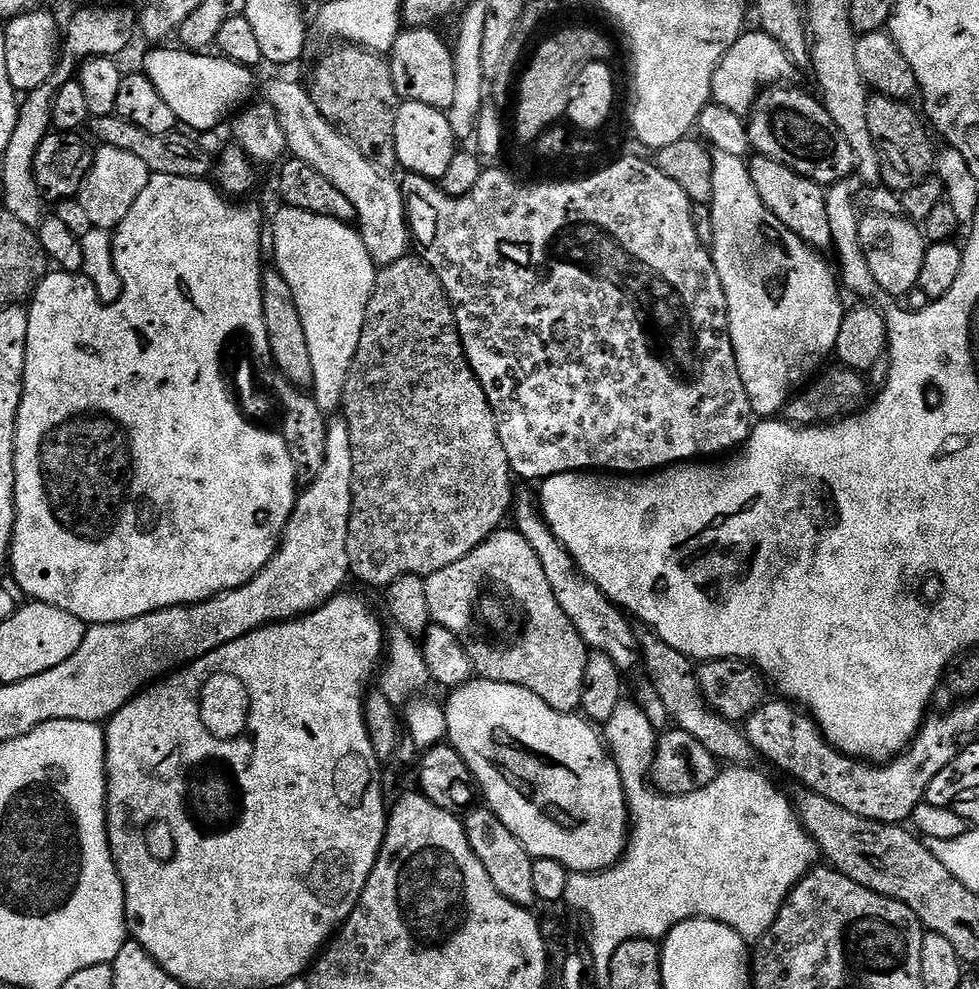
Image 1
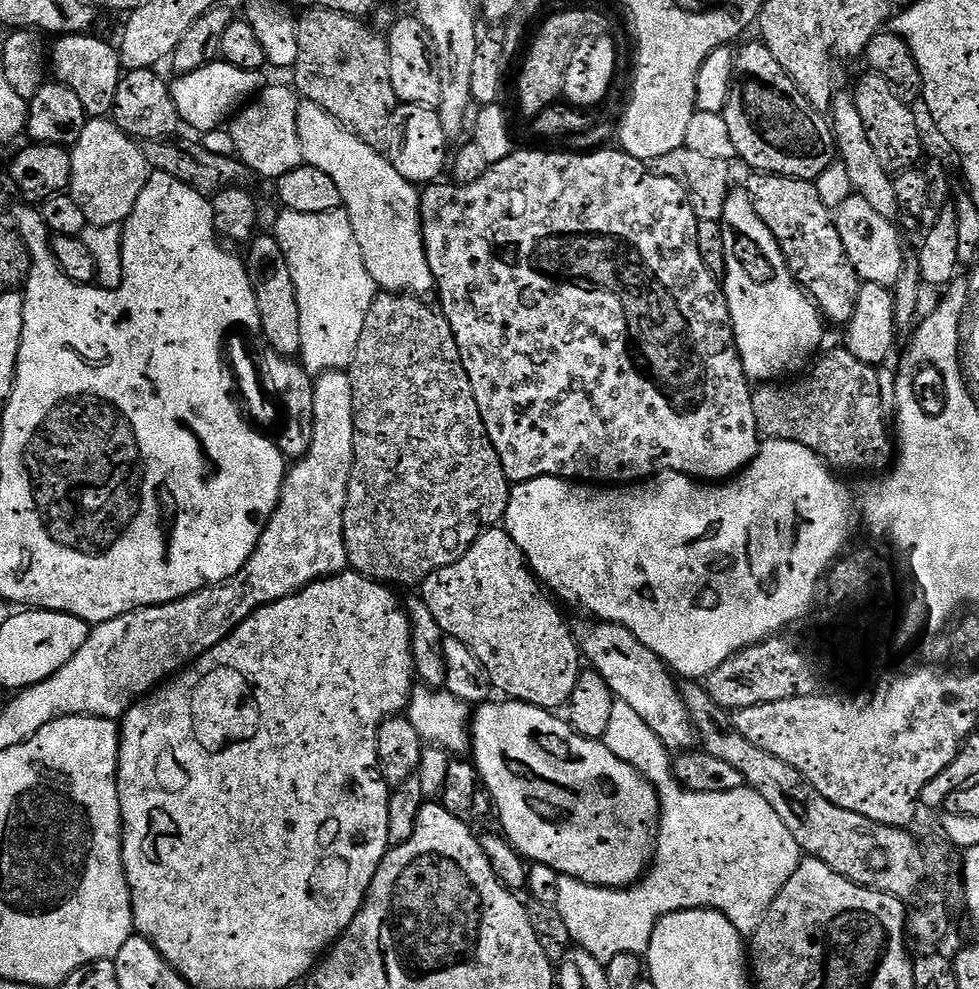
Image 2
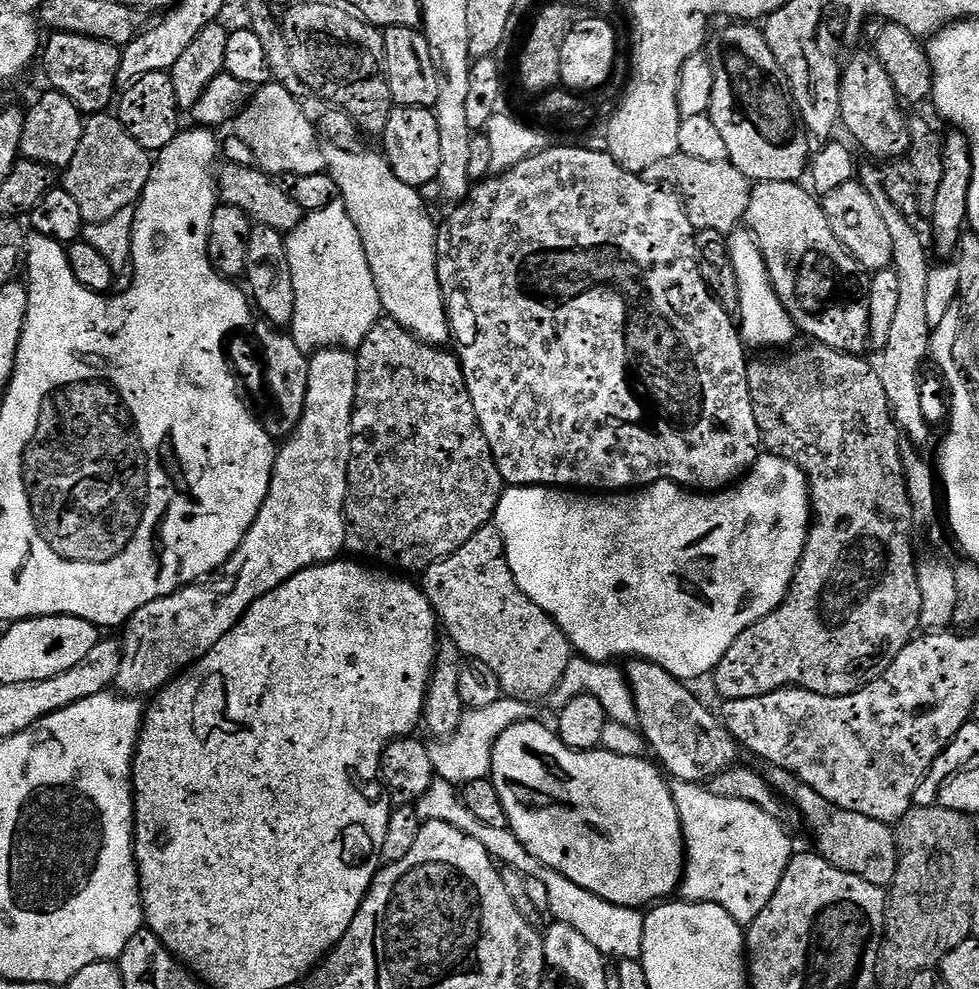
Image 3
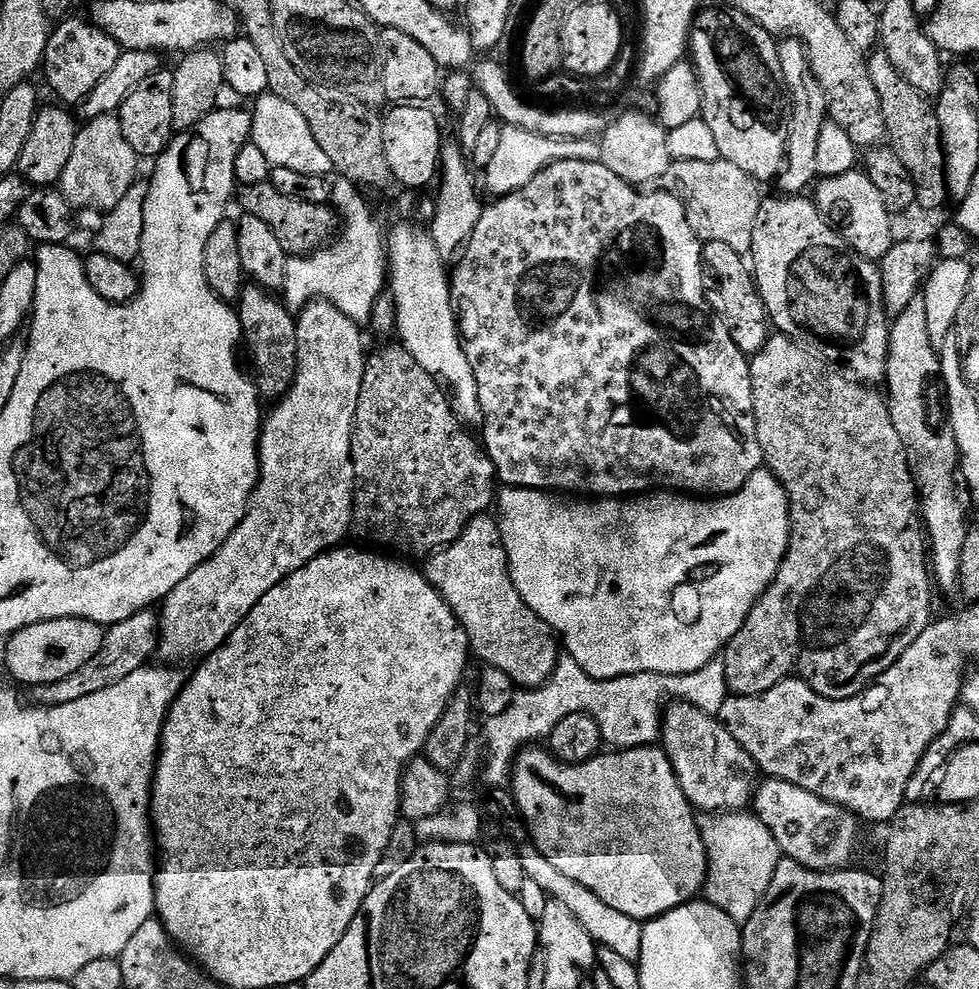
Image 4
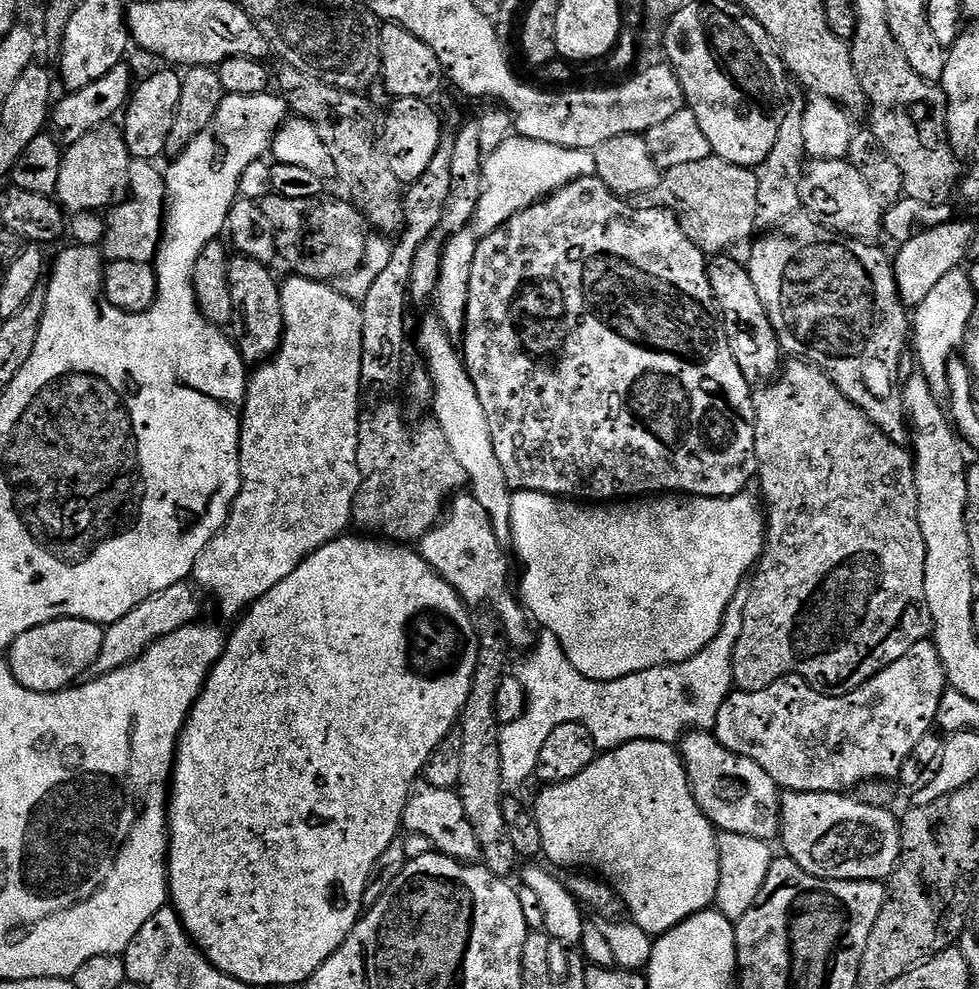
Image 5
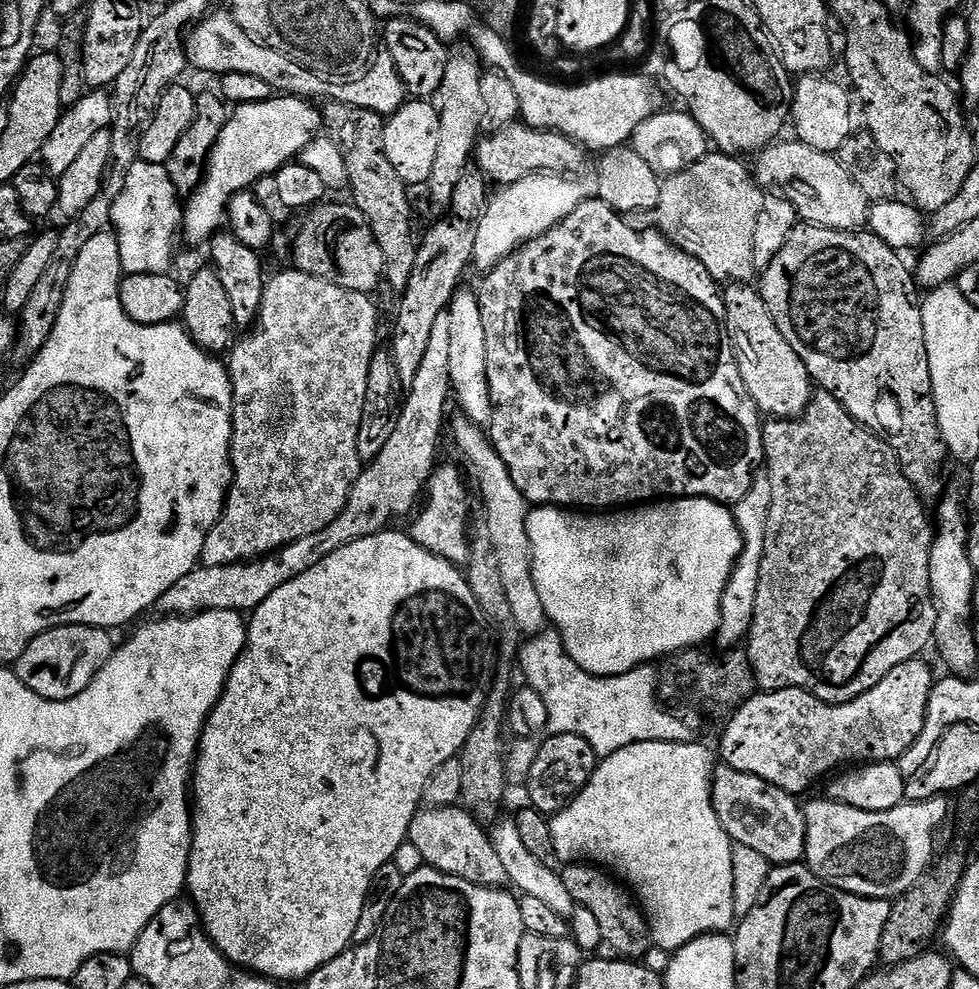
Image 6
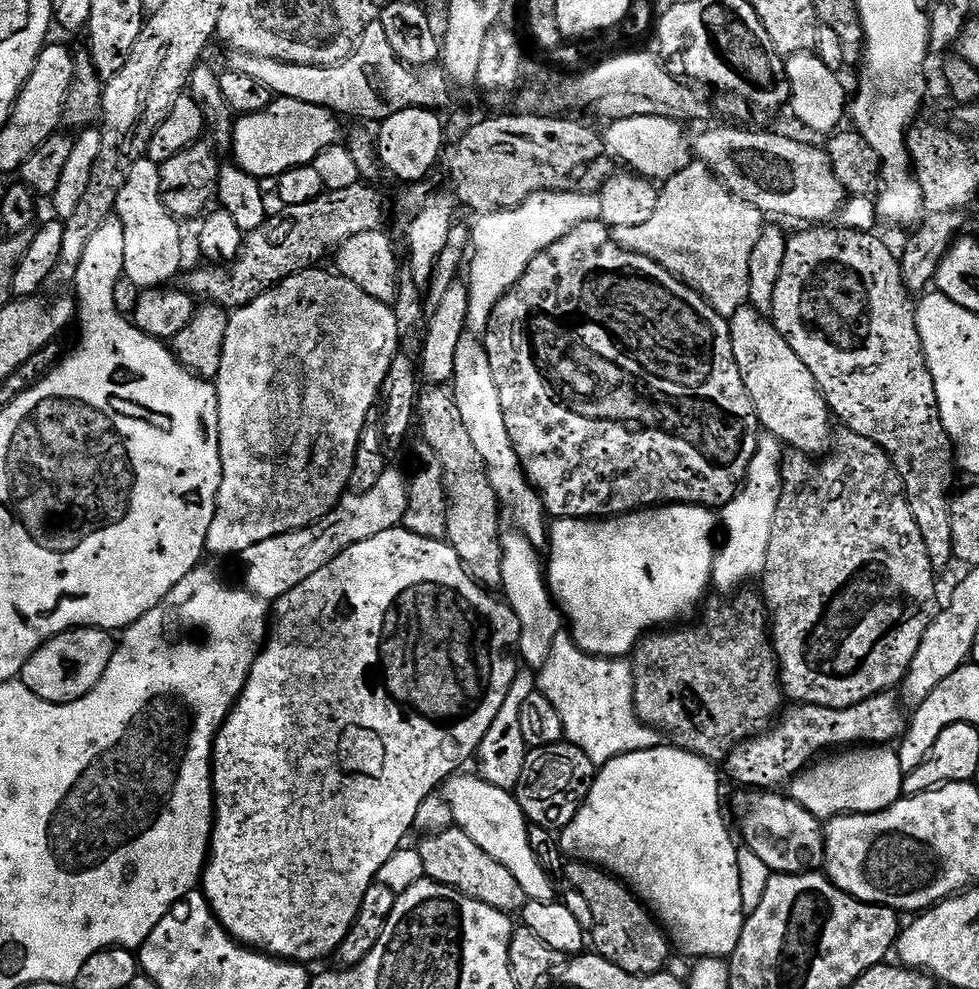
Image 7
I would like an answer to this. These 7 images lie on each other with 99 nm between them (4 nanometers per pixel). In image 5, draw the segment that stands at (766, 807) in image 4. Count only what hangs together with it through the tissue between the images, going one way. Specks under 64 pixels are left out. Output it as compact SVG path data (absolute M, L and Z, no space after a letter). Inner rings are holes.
M785 791L780 798L780 835L784 840L783 851L793 860L798 862L798 866L802 870L806 870L806 874L814 874L814 878L826 878L827 880L879 880L887 881L892 873L896 870L900 861L900 820L895 816L892 817L888 813L889 809L884 806L875 804L865 804L859 799L851 800L851 795L841 794L839 792L789 792Z

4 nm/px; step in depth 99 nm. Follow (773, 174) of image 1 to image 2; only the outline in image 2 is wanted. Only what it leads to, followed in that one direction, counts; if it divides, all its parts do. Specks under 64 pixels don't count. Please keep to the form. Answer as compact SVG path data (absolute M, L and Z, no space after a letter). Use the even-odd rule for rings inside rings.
M752 174L746 191L758 218L766 222L784 249L788 268L801 288L815 300L821 313L831 323L833 320L839 326L847 325L854 314L862 281L854 270L854 262L850 262L846 254L846 246L842 246L833 213L823 205L815 183L796 180L792 176Z

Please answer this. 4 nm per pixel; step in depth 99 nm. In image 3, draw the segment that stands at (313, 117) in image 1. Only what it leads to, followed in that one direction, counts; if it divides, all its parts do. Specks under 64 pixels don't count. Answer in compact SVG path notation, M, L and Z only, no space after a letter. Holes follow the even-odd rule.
M328 146L324 148L324 154L327 164L326 171L328 175L334 178L339 199L343 200L344 205L347 206L350 218L354 218L354 226L358 226L358 234L362 238L362 246L366 250L366 262L370 262L370 270L374 274L374 282L378 286L378 298L380 299L381 309L383 309L391 319L398 321L408 332L413 332L413 334L419 338L419 340L423 340L425 344L431 344L433 346L447 345L450 340L450 329L448 327L448 309L444 303L444 291L442 290L440 279L438 278L438 254L436 253L436 233L438 231L438 224L437 221L432 221L432 216L428 213L428 208L424 205L423 198L420 197L423 195L421 195L417 189L406 186L406 182L402 182L402 178L398 178L398 174L394 174L394 170L379 151L347 152L344 148L330 148L330 146Z

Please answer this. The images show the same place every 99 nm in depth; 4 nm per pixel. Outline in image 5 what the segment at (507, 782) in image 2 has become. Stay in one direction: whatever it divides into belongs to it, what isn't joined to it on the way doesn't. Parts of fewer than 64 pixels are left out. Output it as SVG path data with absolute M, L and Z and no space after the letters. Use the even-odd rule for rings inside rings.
M632 740L629 744L624 744L620 748L613 748L597 755L596 761L582 774L570 778L561 784L550 784L539 789L541 792L536 796L534 811L538 830L542 830L542 846L544 856L552 864L557 864L560 868L593 868L596 872L601 872L608 879L608 888L617 892L620 896L621 905L630 915L631 923L636 924L645 934L650 937L658 937L670 931L674 926L678 926L686 918L690 918L699 912L709 911L717 903L716 891L718 890L718 878L720 877L720 841L717 829L702 814L698 802L692 793L692 787L688 781L688 772L684 768L683 759L673 745L663 744L657 740Z

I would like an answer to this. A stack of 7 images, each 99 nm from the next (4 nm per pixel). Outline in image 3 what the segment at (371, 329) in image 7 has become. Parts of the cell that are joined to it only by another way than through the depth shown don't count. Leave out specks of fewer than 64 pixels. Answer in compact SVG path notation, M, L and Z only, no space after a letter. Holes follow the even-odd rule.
M339 346L321 348L309 359L308 365L310 386L306 390L306 410L302 414L302 422L298 422L291 436L279 445L266 502L262 502L262 510L258 510L254 526L250 526L246 538L242 538L242 546L234 550L224 567L207 582L189 584L142 606L123 625L120 669L114 683L123 695L148 698L159 692L185 668L192 667L202 659L244 617L244 611L258 598L304 568L313 568L315 564L331 564L345 551L344 503L348 493L348 460L352 456L356 358L351 351Z

